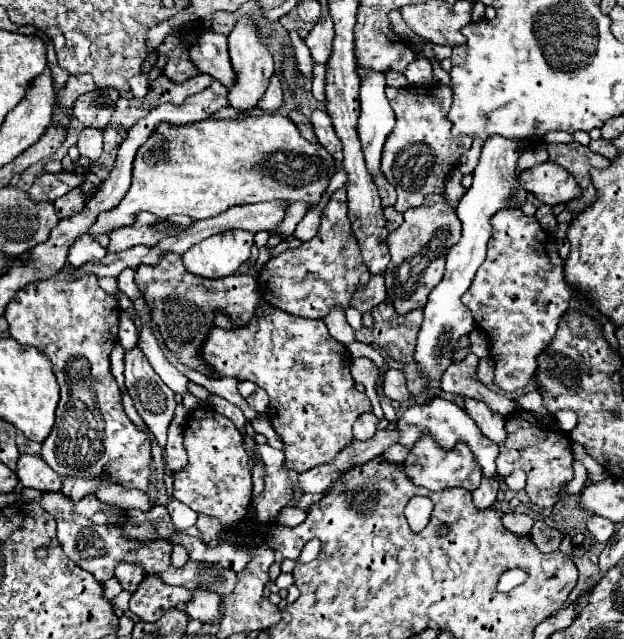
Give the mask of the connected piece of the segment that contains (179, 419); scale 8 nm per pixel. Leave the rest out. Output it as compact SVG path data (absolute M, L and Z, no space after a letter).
M177 405L174 417L168 429L168 438L166 443L166 461L172 471L184 469L186 467L186 449L182 445L182 427L187 420L187 411L183 405Z

